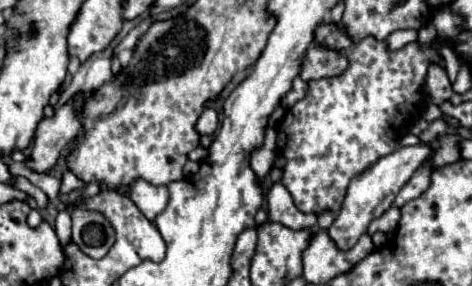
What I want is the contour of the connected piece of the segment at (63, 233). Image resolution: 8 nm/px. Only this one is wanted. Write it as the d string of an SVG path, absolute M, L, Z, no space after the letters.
M61 212L57 216L57 222L55 222L55 232L57 232L57 238L59 238L59 244L65 248L69 242L71 242L71 236L69 236L69 228L71 228L71 220L67 216L67 212Z

